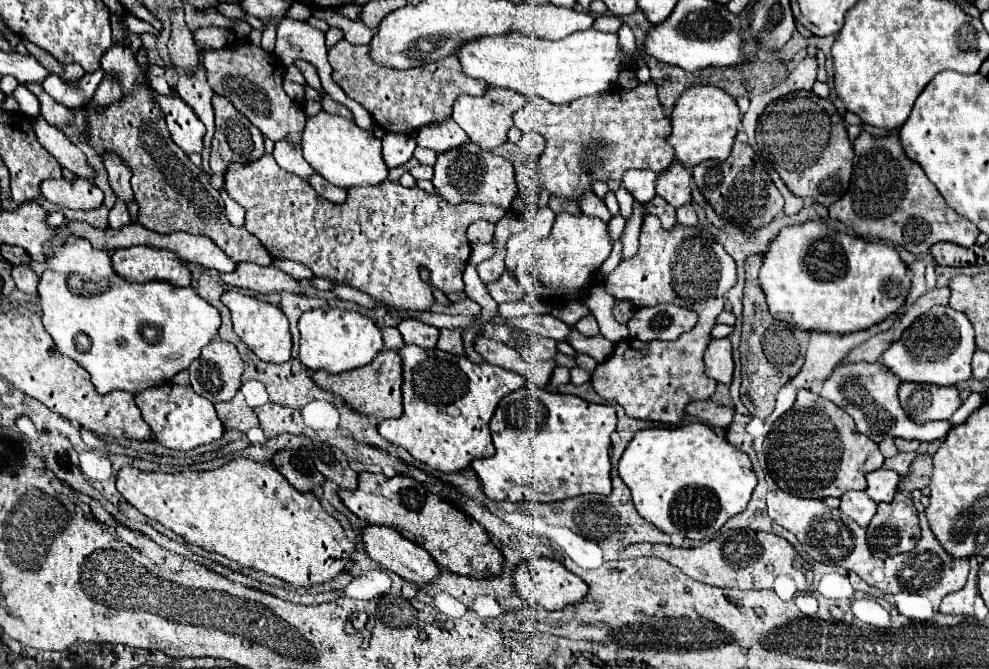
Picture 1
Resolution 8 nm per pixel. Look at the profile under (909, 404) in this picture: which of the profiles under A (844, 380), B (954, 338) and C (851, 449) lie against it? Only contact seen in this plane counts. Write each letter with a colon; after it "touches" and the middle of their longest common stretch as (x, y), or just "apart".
A: touches (908, 415)
B: touches (928, 383)
C: apart

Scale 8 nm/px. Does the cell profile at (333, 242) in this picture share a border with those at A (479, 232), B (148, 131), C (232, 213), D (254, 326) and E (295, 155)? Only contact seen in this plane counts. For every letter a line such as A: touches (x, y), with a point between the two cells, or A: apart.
A: touches (471, 223)
B: touches (260, 241)
C: touches (236, 203)
D: apart
E: touches (285, 169)

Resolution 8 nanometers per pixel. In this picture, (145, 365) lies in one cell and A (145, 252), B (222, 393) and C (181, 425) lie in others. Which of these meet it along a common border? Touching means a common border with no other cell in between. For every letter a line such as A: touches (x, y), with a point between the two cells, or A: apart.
A: touches (143, 282)
B: touches (201, 351)
C: touches (152, 387)

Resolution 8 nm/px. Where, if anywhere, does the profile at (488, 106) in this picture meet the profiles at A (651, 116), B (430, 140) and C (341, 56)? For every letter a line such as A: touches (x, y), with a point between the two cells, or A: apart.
A: touches (518, 109)
B: touches (461, 128)
C: touches (465, 94)

